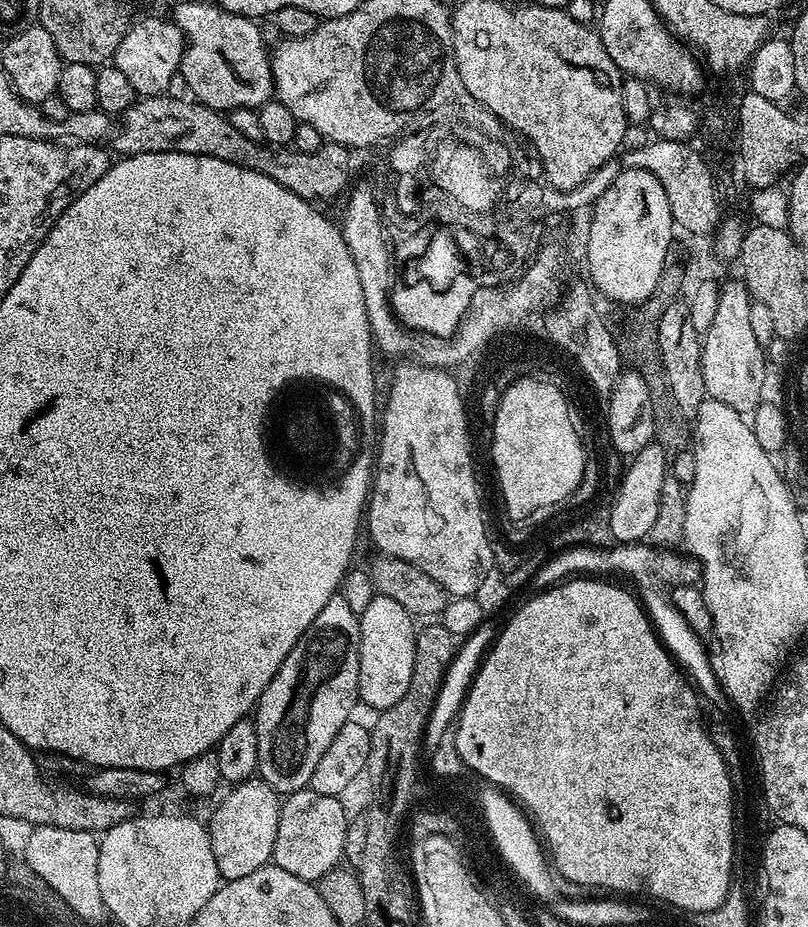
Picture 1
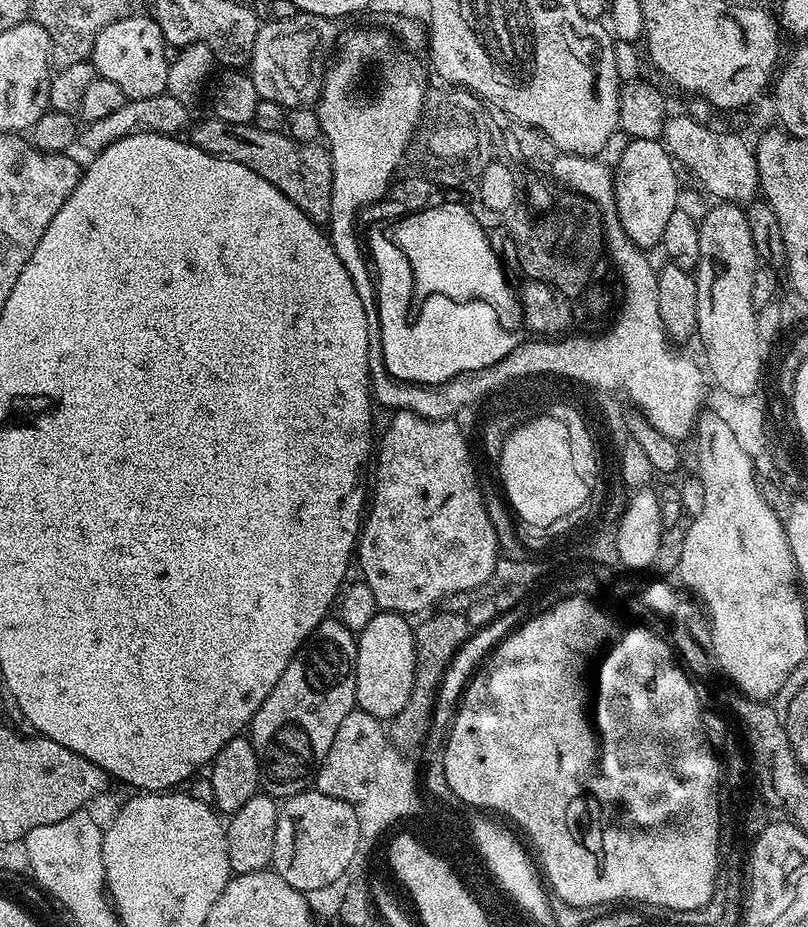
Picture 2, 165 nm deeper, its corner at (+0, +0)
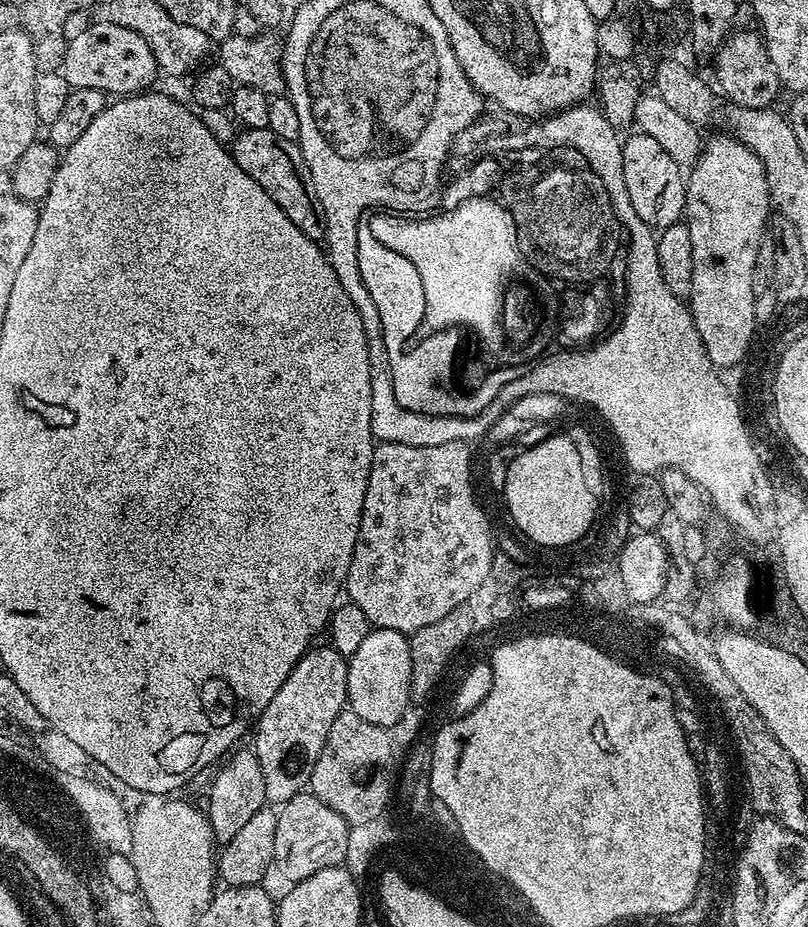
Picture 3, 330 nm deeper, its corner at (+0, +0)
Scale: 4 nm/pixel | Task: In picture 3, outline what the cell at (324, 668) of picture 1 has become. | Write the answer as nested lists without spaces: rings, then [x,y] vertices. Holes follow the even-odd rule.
[[[313,646],[296,663],[294,670],[278,686],[278,694],[270,698],[270,706],[255,721],[254,751],[262,762],[262,778],[266,778],[266,801],[279,806],[308,788],[314,762],[326,746],[326,734],[348,702],[348,662],[336,648]]]

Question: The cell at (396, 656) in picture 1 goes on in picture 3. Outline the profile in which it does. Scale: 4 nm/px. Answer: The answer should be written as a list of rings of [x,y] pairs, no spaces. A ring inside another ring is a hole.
[[[372,628],[362,646],[354,650],[348,662],[348,702],[347,707],[358,718],[374,722],[379,728],[393,727],[408,709],[408,699],[412,693],[412,663],[408,636],[402,632]]]

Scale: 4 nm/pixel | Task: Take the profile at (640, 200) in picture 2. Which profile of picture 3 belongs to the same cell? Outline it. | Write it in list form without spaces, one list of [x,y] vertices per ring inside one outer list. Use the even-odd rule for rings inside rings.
[[[642,131],[623,141],[622,166],[626,174],[626,190],[630,190],[630,202],[638,210],[638,218],[653,228],[669,228],[671,224],[681,223],[684,215],[684,190],[686,176],[680,165],[662,150],[658,141]]]

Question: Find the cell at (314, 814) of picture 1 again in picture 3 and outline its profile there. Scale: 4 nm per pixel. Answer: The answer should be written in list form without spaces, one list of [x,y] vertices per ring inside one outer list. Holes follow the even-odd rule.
[[[311,791],[299,792],[294,798],[279,805],[276,812],[278,830],[274,833],[275,871],[280,871],[288,882],[305,880],[310,874],[318,874],[318,870],[335,868],[343,865],[347,858],[350,825],[326,802],[312,795]]]

